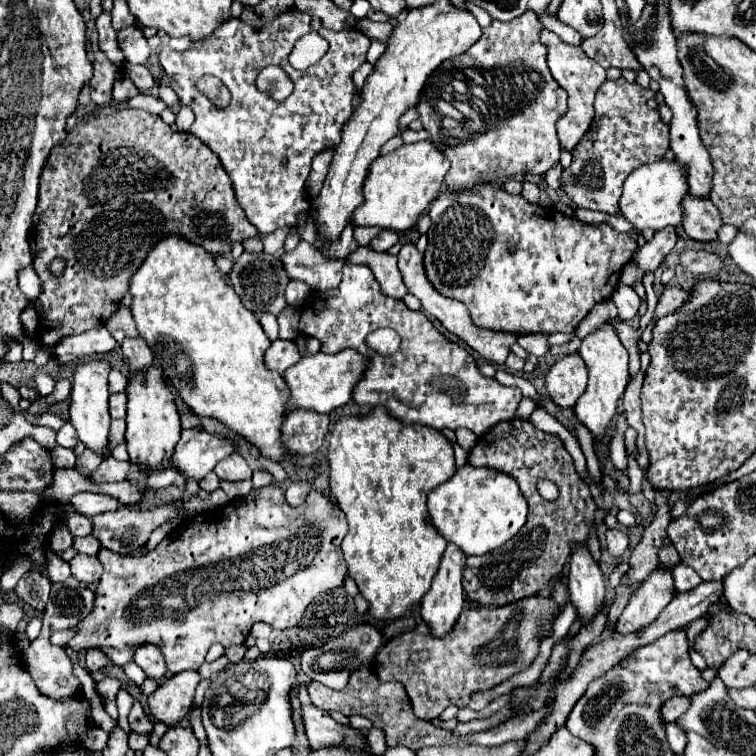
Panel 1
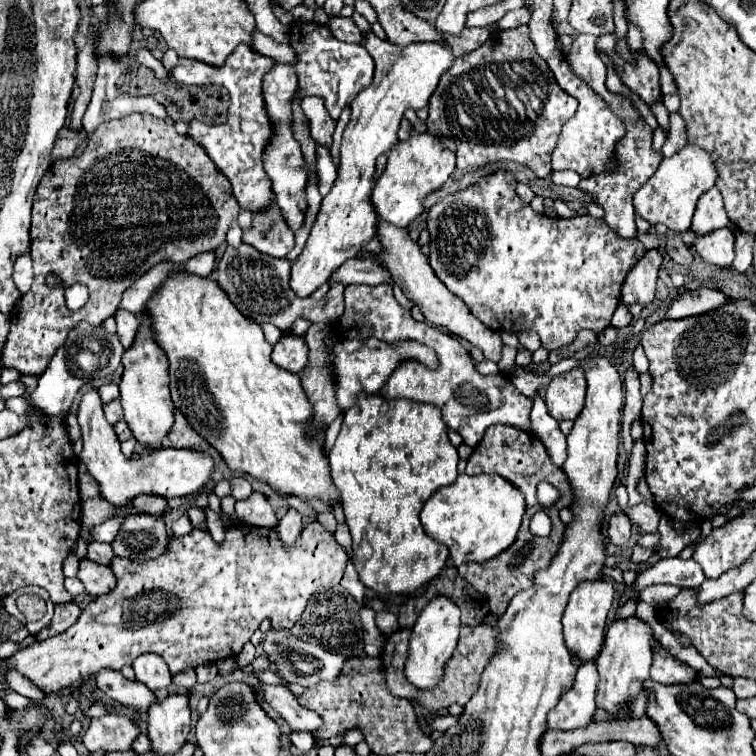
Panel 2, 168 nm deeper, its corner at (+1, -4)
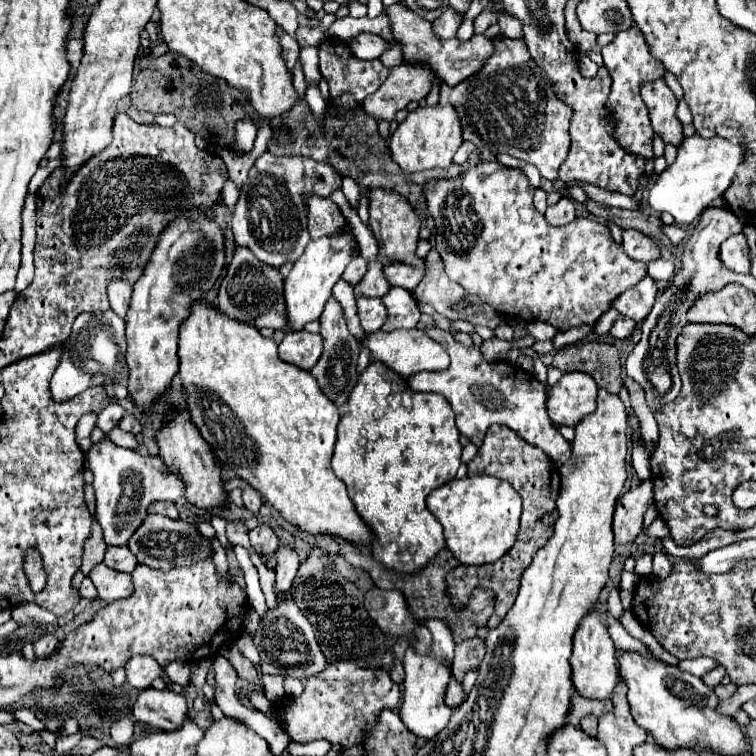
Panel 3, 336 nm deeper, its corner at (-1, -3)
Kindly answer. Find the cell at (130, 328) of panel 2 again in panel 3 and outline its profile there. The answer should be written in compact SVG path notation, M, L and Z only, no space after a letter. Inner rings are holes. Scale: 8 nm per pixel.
M113 280L109 284L109 302L111 302L111 310L115 314L119 314L121 318L125 318L127 306L131 302L131 284L127 284L123 280Z

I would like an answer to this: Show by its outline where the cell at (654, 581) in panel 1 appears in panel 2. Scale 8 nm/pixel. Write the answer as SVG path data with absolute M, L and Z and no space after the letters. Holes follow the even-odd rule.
M635 615L623 621L613 621L613 625L605 633L605 651L601 651L599 659L595 661L599 671L599 685L597 685L597 707L603 709L609 717L617 721L629 719L629 705L641 691L641 683L637 679L649 677L649 667L653 661L653 653L649 647L649 639L653 631Z

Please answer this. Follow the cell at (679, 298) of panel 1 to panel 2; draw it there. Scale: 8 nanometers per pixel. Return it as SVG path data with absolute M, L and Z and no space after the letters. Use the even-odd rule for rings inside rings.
M701 287L695 291L685 291L681 293L673 305L667 309L669 319L685 319L693 315L703 315L707 311L715 311L723 305L729 303L729 297L721 293L719 289L711 287Z

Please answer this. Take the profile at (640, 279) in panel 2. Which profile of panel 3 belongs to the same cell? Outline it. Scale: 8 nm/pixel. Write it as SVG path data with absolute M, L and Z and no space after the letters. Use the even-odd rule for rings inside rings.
M645 276L637 286L633 286L631 290L625 290L613 302L613 308L617 308L623 316L633 318L635 322L641 322L651 312L655 304L655 296L657 296L655 280L651 276Z

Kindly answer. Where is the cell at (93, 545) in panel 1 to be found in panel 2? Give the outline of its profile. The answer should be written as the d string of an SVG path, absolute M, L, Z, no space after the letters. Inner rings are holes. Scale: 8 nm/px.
M93 541L89 543L89 551L87 551L87 557L95 563L101 563L101 565L111 565L111 559L115 557L113 553L113 547L109 543L99 543L99 541Z

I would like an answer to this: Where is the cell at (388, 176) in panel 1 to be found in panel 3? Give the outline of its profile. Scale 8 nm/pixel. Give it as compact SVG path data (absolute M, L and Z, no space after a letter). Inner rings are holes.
M419 106L409 112L407 118L399 124L399 128L389 140L389 150L393 162L397 162L405 174L413 174L451 166L461 142L461 124L453 106Z

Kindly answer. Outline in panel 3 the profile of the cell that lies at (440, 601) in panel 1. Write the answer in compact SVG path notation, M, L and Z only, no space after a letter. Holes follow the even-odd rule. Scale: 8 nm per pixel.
M429 618L427 622L421 622L421 624L425 624L429 628L429 632L433 636L433 646L431 646L431 652L427 652L427 654L419 654L415 650L415 638L407 646L407 652L403 658L405 682L403 682L401 720L415 736L433 738L447 726L447 722L451 718L451 708L445 704L445 688L451 680L455 642L451 638L451 628L447 626L447 622L439 622L439 618Z

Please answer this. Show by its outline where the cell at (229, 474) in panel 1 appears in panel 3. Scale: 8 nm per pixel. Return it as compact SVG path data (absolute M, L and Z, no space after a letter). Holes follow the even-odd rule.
M245 484L241 490L243 490L243 502L245 502L245 508L251 510L253 514L259 514L259 508L261 508L261 504L263 504L261 494L259 494L255 488L251 488L249 484Z

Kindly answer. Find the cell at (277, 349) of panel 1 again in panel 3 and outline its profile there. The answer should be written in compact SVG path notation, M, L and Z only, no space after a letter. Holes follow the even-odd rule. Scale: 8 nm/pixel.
M289 330L279 344L279 358L283 362L295 364L297 368L311 370L319 360L323 350L323 340L319 334L309 334L305 330Z

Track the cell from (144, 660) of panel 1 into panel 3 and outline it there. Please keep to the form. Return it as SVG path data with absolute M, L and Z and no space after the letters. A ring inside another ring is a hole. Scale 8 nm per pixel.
M151 656L131 658L125 670L127 670L127 684L139 690L149 688L153 680L163 678L163 666L159 666L159 662L155 662L155 658Z

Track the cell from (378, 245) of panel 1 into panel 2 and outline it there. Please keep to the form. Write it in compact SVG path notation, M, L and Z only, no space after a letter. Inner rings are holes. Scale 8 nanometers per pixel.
M489 29L463 31L457 39L441 35L449 47L435 43L417 43L409 47L393 47L389 41L379 39L373 31L367 33L365 49L375 59L375 79L373 83L357 95L351 103L351 121L343 133L341 143L341 167L337 181L329 195L323 197L319 215L311 227L309 239L291 267L291 289L297 297L309 297L317 287L329 281L329 277L347 261L353 259L363 243L375 237L377 213L371 203L371 185L375 173L375 159L381 153L391 151L397 143L397 129L407 109L421 109L433 95L441 75L453 65L453 61L469 51L479 49L487 37Z

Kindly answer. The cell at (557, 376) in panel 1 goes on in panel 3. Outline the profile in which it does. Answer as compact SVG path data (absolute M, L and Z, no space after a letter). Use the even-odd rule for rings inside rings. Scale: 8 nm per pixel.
M571 372L549 388L547 412L557 426L575 426L583 416L595 410L597 384L591 376Z

